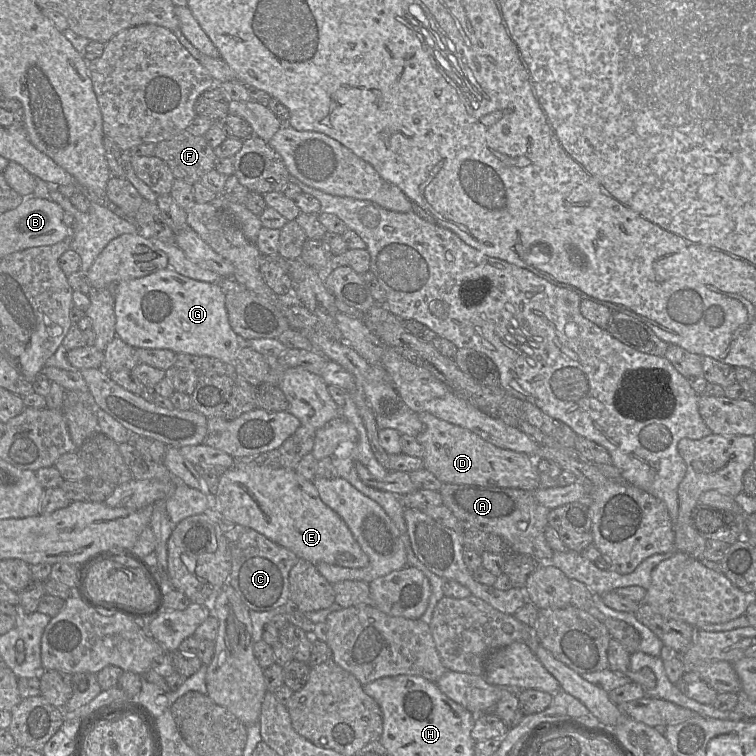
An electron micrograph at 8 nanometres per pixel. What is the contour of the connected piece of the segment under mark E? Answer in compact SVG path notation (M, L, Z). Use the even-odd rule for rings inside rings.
M237 460L236 465L228 468L220 476L219 481L216 495L211 496L213 514L218 520L251 528L272 542L289 549L299 559L307 560L314 565L320 562L345 568L364 568L368 565L368 556L343 519L321 500L313 482L299 475L295 469L268 468L258 465L253 460Z

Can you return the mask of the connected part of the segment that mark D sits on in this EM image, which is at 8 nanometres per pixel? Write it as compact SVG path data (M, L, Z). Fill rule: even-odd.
M419 412L422 432L416 440L424 448L424 468L443 484L496 486L535 491L540 487L540 471L536 459L525 453L499 448L477 434L439 419L427 412Z

